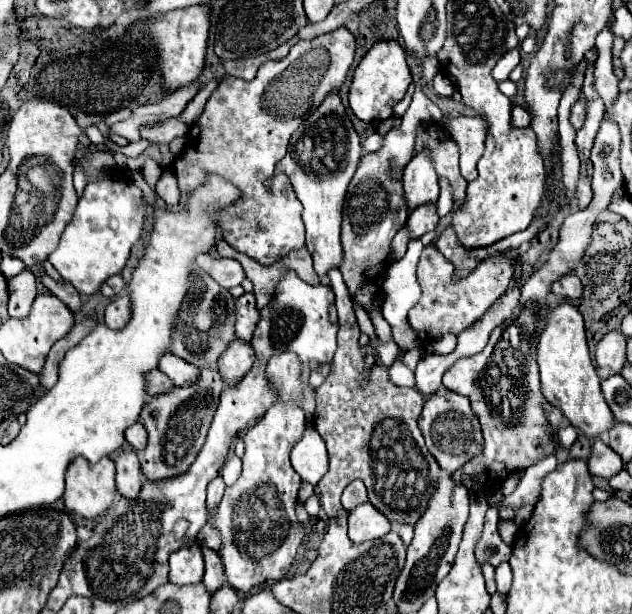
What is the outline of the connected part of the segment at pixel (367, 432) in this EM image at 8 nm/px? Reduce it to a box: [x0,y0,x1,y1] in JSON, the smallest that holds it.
[314,269,442,525]

